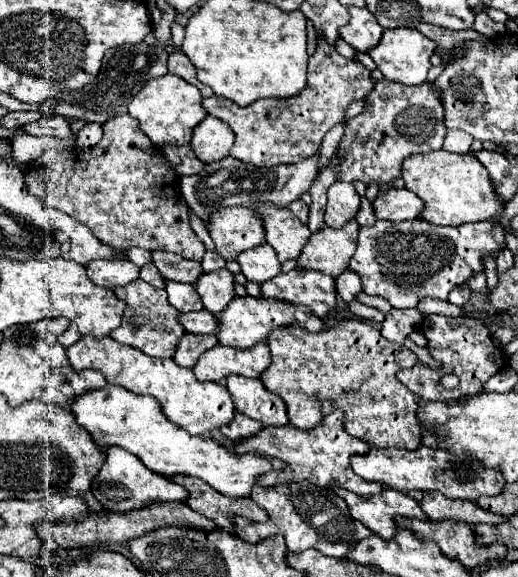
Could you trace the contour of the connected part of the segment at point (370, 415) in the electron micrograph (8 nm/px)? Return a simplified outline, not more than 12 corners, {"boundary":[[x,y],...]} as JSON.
{"boundary":[[367,321],[279,329],[263,385],[297,429],[335,409],[379,449],[417,449],[415,353]]}

